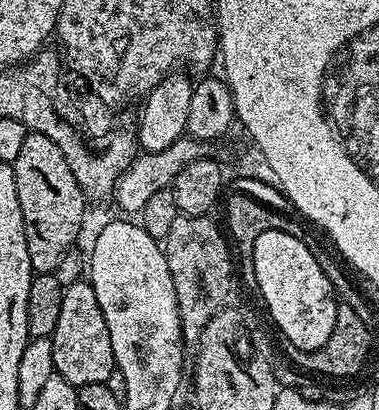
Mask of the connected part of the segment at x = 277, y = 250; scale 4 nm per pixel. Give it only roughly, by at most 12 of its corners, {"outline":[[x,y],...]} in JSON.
{"outline":[[259,235],[257,284],[280,335],[318,350],[338,299],[303,241]]}

